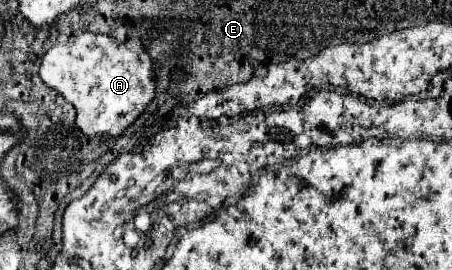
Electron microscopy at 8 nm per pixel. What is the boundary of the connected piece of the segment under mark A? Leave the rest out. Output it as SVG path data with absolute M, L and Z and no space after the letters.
M145 21L134 23L124 45L119 47L107 35L83 31L71 43L57 43L45 53L39 77L75 107L75 123L87 137L99 133L121 135L151 103L155 95L153 61L141 41L149 27L152 26Z

